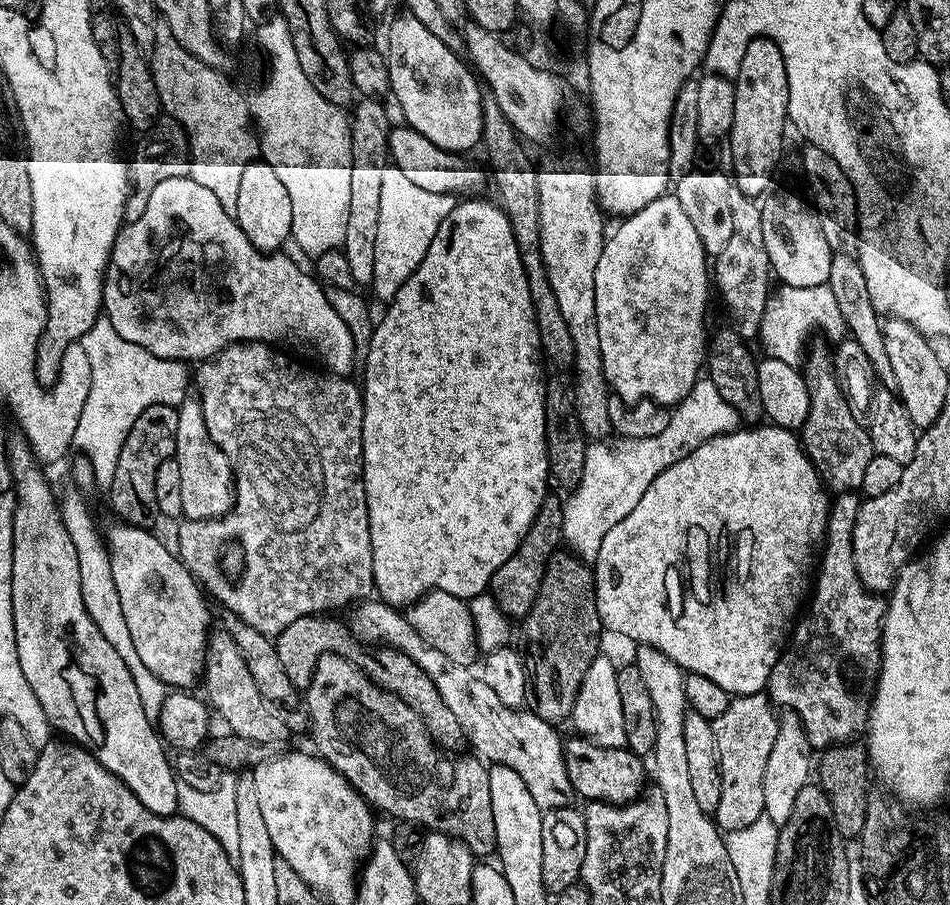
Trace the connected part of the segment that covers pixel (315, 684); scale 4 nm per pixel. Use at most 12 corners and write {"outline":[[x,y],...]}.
{"outline":[[334,652],[302,704],[369,805],[495,853],[488,768]]}

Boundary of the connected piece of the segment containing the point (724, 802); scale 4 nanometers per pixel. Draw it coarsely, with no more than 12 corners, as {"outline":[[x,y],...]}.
{"outline":[[764,692],[731,697],[711,723],[721,798],[714,823],[764,815],[762,782],[780,722]]}

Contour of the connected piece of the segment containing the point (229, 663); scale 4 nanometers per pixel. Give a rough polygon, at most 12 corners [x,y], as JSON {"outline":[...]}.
{"outline":[[209,635],[202,685],[229,733],[279,745],[285,717],[264,700],[234,638]]}

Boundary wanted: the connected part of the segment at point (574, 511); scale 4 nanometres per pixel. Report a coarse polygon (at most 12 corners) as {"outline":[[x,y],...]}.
{"outline":[[697,379],[666,430],[592,442],[563,501],[563,543],[595,562],[602,538],[674,462],[742,421]]}

